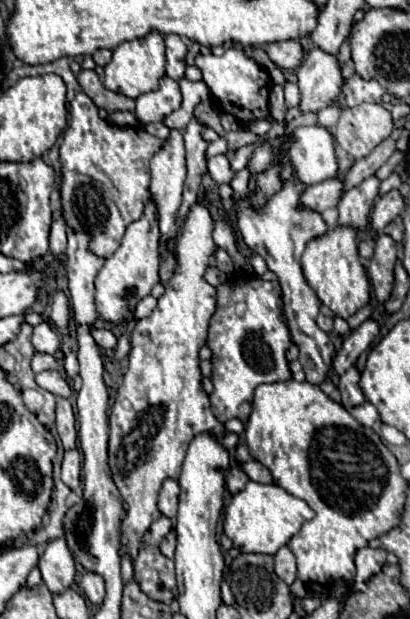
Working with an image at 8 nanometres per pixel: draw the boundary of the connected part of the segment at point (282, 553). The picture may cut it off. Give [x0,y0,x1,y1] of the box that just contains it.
[274,546,296,586]

